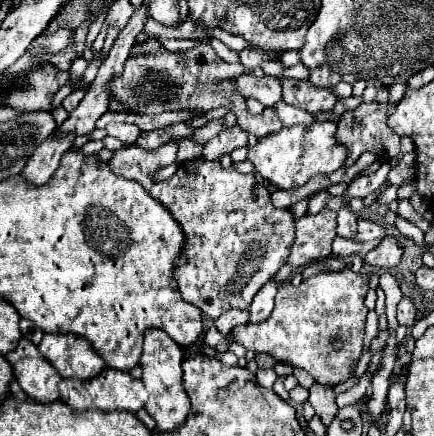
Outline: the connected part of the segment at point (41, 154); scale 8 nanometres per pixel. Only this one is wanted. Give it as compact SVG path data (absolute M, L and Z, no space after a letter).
M48 137L36 151L34 155L26 161L26 167L22 169L22 177L24 181L28 183L34 183L34 185L44 185L52 173L58 169L58 163L60 163L60 157L72 147L72 141L74 137L68 137L68 139L62 139L62 141L56 141Z

